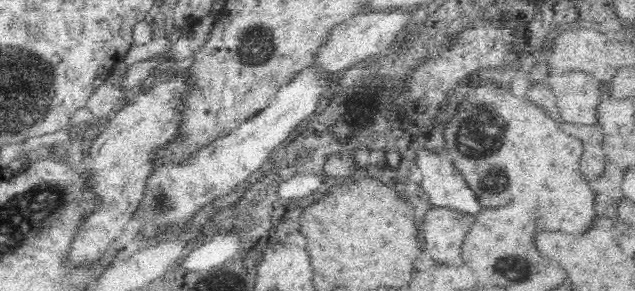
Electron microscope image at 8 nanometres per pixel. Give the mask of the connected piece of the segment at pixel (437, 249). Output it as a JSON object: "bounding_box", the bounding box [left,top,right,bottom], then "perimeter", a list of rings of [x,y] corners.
{"bounding_box":[421,207,473,261],"perimeter":[[[429,207],[421,223],[425,253],[433,259],[449,261],[461,256],[461,243],[471,229],[473,217],[465,212],[443,207]]]}

